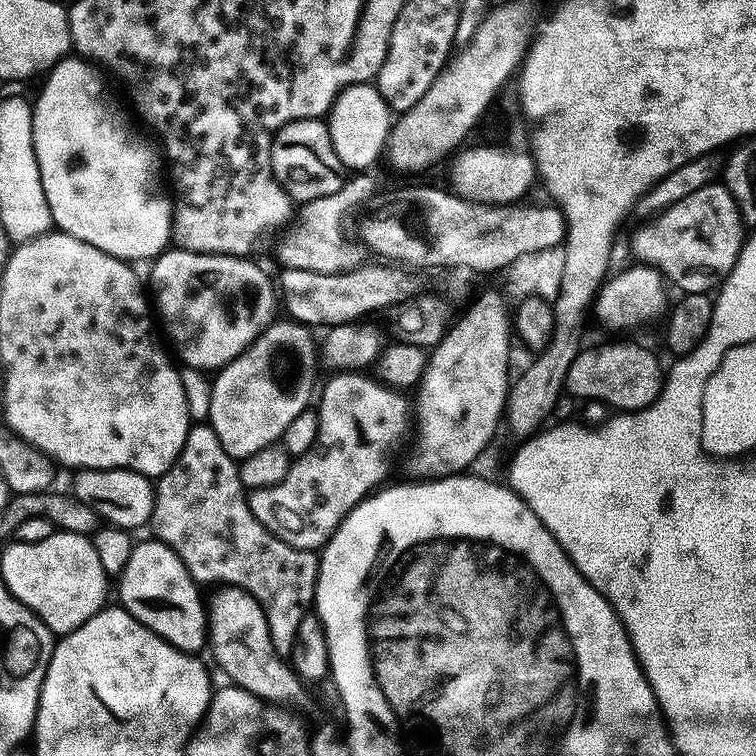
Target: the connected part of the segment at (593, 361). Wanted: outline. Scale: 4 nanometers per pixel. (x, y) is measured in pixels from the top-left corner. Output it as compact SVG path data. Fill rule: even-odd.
M608 344L601 349L585 347L577 354L566 376L565 387L580 398L602 400L619 411L636 411L656 400L664 381L664 368L655 354L638 344Z

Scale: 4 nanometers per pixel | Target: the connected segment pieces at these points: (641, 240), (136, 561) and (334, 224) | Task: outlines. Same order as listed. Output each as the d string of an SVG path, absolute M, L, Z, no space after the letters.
M720 182L702 186L698 190L694 190L694 194L686 194L686 198L674 202L652 219L644 222L649 222L649 224L642 225L633 234L632 252L639 263L647 264L649 268L657 268L661 276L667 278L671 283L673 280L681 288L679 291L684 294L689 292L711 293L732 271L740 249L744 247L746 229L740 222L738 206L727 188Z
M153 538L141 544L133 543L130 562L118 578L120 584L119 603L138 622L142 622L154 634L158 634L168 644L173 644L180 652L200 654L206 648L206 606L196 590L197 581L188 574L188 567L161 540Z
M356 174L347 181L344 187L334 194L326 194L322 198L305 200L295 209L294 215L287 221L288 229L276 248L276 256L280 259L281 269L314 270L315 272L338 272L344 264L344 236L340 223L344 214L355 204L363 205L372 192L372 180L368 174Z

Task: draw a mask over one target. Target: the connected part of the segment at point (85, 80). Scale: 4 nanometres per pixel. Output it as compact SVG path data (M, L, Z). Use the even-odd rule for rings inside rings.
M65 58L60 60L47 73L48 81L44 84L44 89L40 92L40 97L34 100L32 109L33 116L33 150L36 154L37 166L41 174L42 190L45 192L46 202L49 203L52 223L59 231L67 236L78 238L98 250L102 250L111 256L125 262L132 260L148 260L161 255L170 244L170 212L164 208L164 196L156 189L156 156L152 153L152 148L136 132L131 132L122 121L116 117L116 112L104 101L104 88L100 85L100 80L96 77L96 71L86 60L82 58Z

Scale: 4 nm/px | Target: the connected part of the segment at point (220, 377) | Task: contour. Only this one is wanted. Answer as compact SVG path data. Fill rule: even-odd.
M291 318L277 319L268 325L260 337L248 347L241 356L225 364L215 373L212 385L212 401L208 411L207 423L212 425L214 434L218 434L218 442L222 442L222 450L239 462L246 459L254 450L262 450L262 446L277 443L283 437L286 426L294 422L299 412L309 407L308 399L312 396L312 380L308 377L308 364L314 360L314 344L307 327L297 324Z

